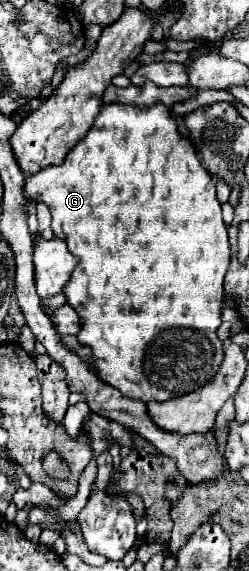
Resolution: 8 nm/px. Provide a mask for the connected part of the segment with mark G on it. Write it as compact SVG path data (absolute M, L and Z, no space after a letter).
M119 103L103 105L87 137L83 137L77 149L71 149L71 153L67 153L63 165L43 169L37 175L27 177L23 185L23 195L29 203L35 201L35 203L45 203L49 207L51 229L55 237L63 239L69 251L79 259L75 271L71 273L71 279L63 287L63 293L67 297L67 303L79 315L81 331L77 333L77 341L79 345L91 349L91 367L103 383L119 389L123 397L139 399L147 403L151 399L169 401L169 399L187 395L191 391L197 391L217 375L223 361L223 345L221 345L221 339L217 337L217 329L221 325L221 309L223 309L223 295L225 295L223 277L229 267L227 227L221 217L221 203L217 201L215 185L209 171L203 167L193 145L179 135L177 125L175 121L171 121L171 117L167 117L167 107L163 103L157 103L149 109L139 109L135 105L119 105Z

